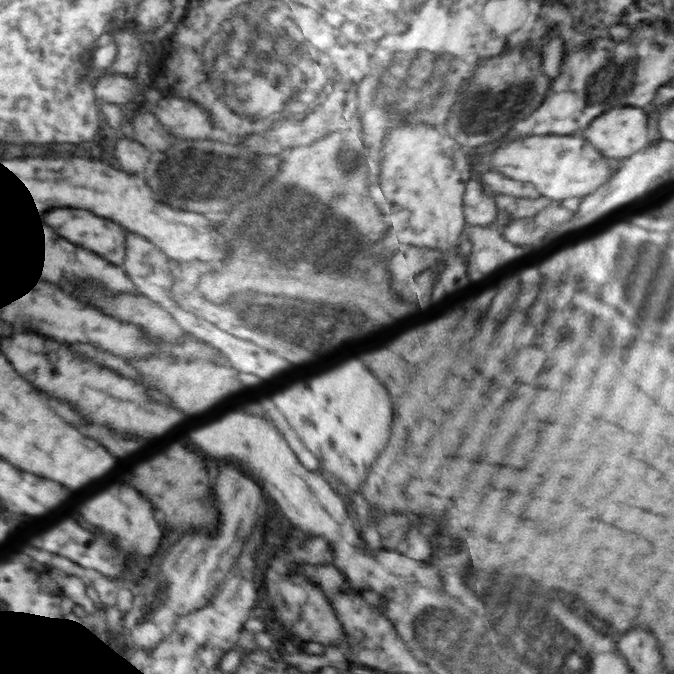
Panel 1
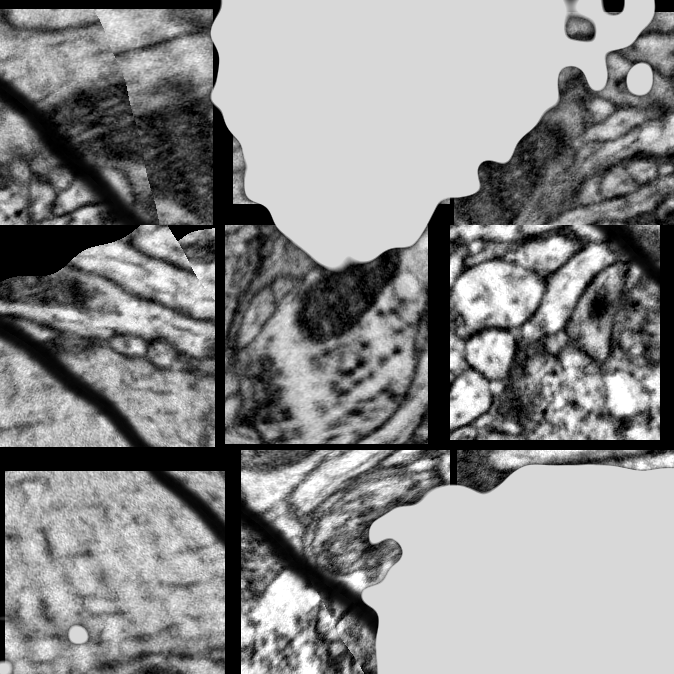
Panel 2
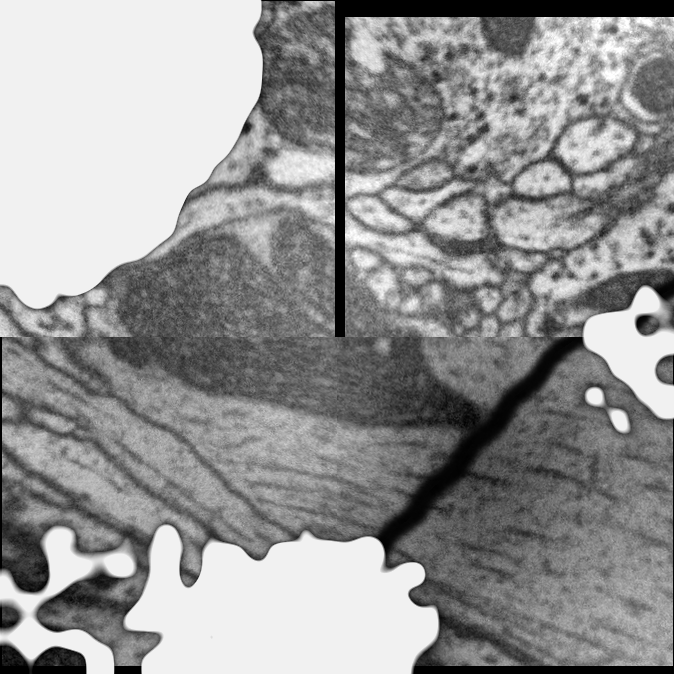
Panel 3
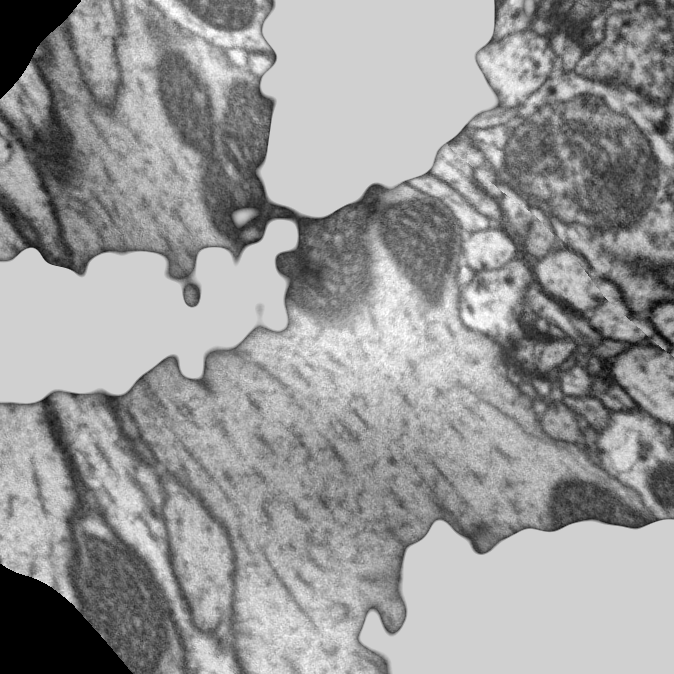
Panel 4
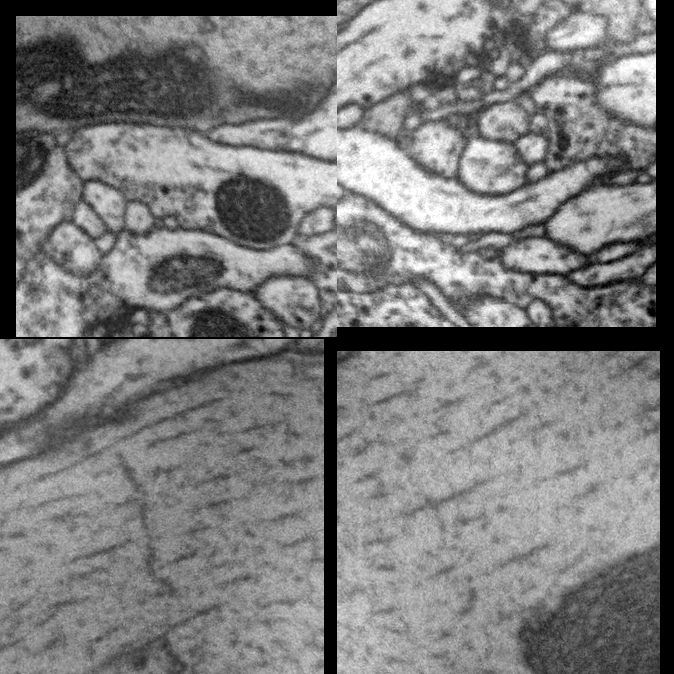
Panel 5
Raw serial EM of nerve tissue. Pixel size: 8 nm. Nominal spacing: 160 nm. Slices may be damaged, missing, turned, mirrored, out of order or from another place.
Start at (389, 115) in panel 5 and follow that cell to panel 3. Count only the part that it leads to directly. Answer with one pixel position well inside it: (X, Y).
(429, 175)

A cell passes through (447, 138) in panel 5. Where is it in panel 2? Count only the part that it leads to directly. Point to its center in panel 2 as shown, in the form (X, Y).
(550, 253)

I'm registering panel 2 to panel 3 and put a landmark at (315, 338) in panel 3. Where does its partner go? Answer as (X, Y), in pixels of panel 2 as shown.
(170, 166)

